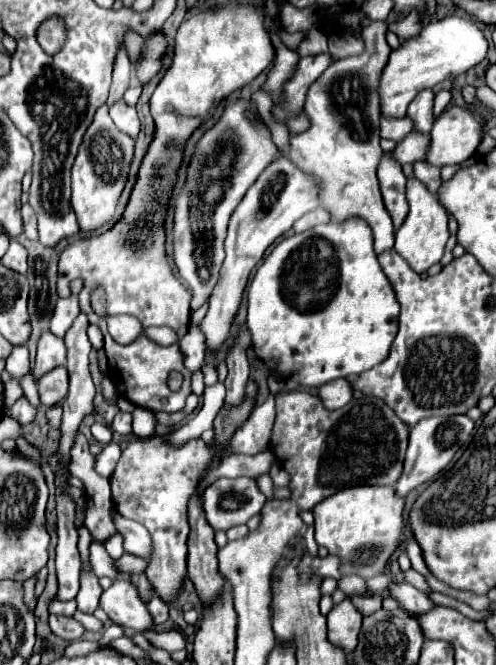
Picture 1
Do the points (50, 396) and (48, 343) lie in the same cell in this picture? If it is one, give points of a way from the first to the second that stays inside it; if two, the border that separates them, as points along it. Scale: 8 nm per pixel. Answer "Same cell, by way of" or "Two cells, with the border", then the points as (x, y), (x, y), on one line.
Two cells, with the border (36, 379), (40, 378), (43, 374), (46, 374), (47, 372), (54, 370), (55, 368), (65, 366)

